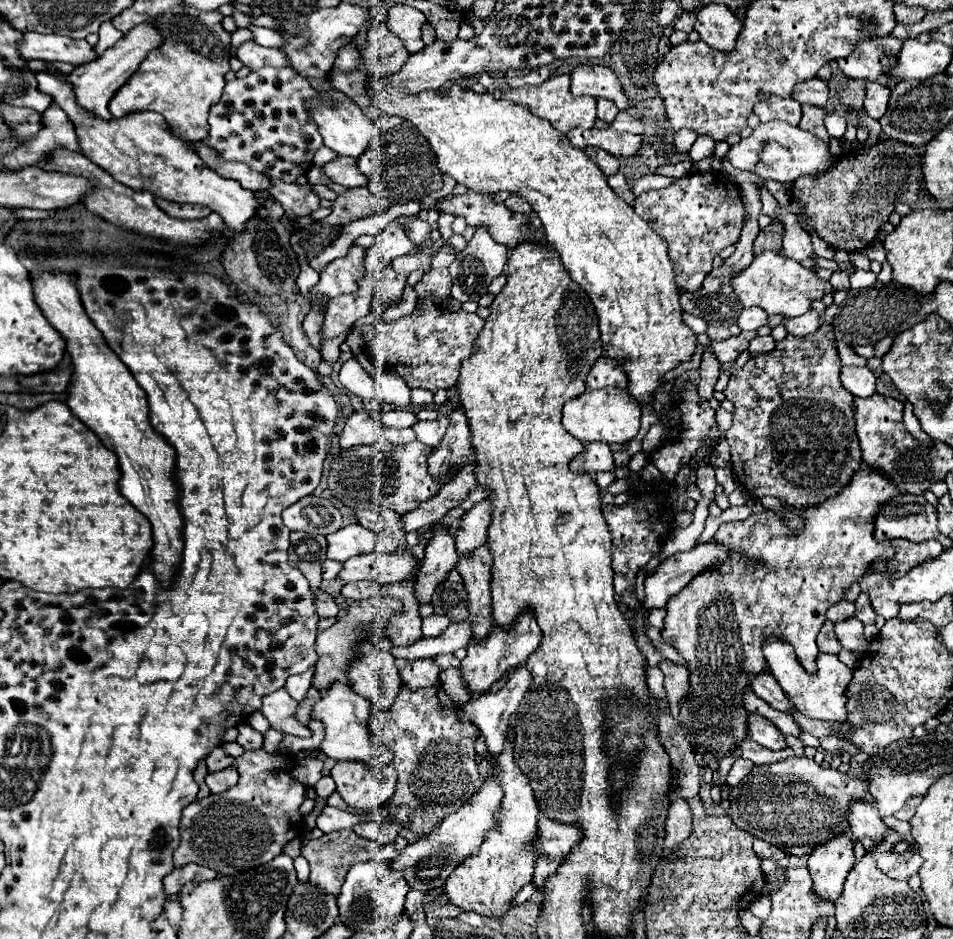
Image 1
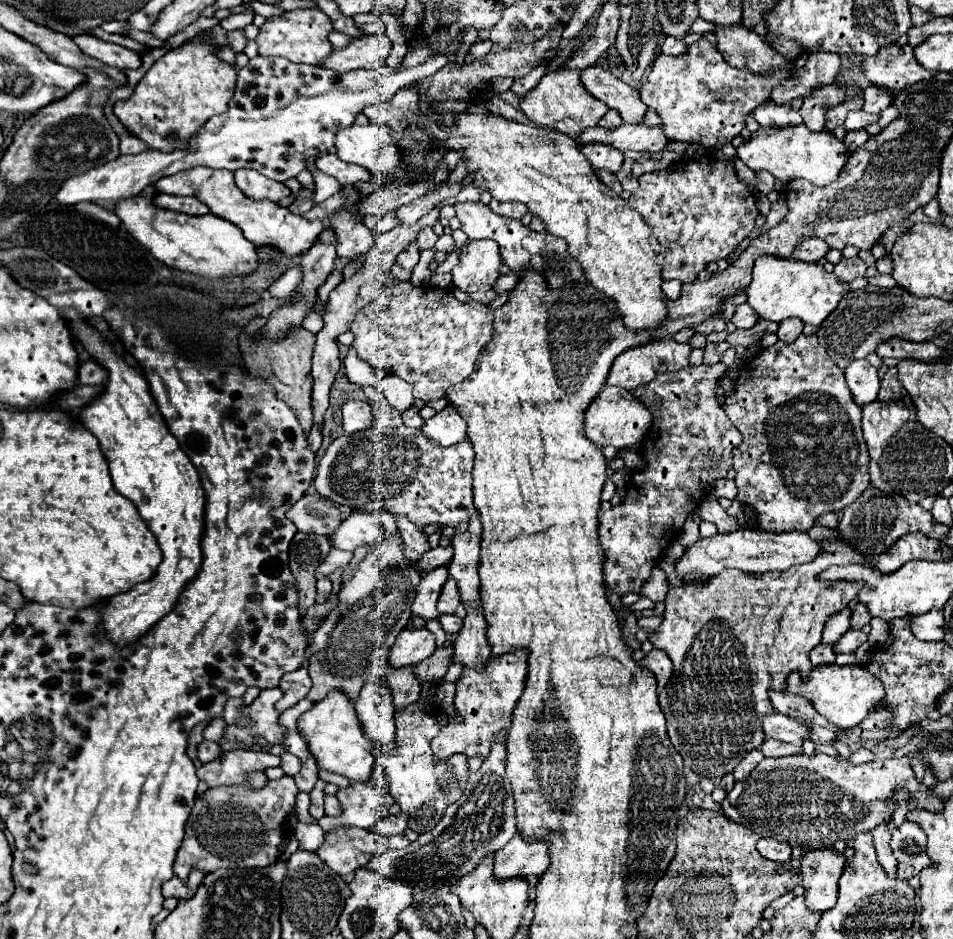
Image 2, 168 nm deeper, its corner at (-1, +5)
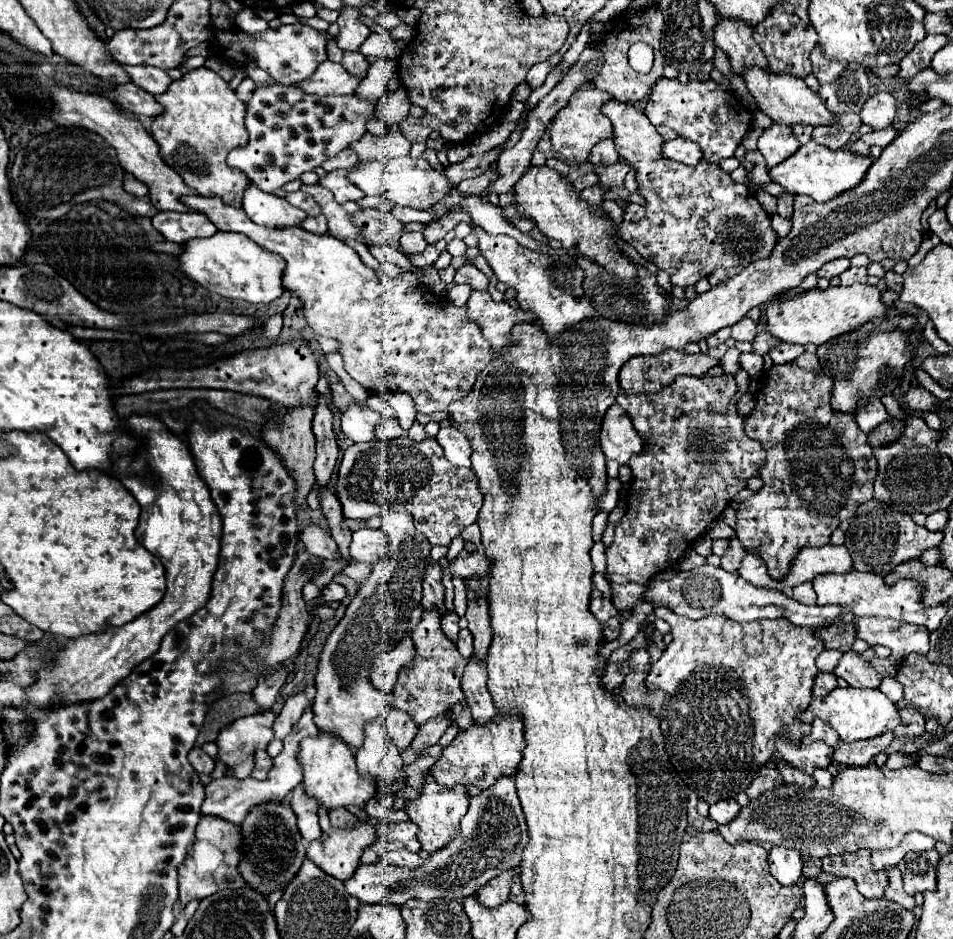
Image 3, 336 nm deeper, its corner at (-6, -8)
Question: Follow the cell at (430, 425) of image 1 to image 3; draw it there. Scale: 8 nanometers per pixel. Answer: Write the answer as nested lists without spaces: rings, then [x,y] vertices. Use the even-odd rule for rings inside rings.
[[[447,426],[447,428],[441,428],[435,438],[445,450],[445,458],[451,464],[471,468],[471,442],[461,430],[457,430],[455,426]]]

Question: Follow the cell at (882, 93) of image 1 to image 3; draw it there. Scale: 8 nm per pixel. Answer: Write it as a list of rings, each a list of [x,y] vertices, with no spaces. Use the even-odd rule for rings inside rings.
[[[879,92],[873,94],[861,108],[861,120],[863,124],[871,126],[873,130],[879,128],[887,128],[891,126],[893,118],[895,118],[895,98],[887,92]]]

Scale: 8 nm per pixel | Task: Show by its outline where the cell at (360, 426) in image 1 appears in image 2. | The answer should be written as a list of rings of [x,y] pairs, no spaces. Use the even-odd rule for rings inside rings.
[[[346,401],[342,405],[342,427],[344,433],[356,433],[372,425],[372,407],[368,401]]]

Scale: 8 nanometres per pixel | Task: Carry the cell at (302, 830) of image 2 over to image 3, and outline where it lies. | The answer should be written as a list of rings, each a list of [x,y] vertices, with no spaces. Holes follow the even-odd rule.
[[[501,776],[491,788],[471,796],[469,812],[461,818],[461,832],[443,848],[433,852],[427,860],[425,878],[415,878],[415,870],[391,864],[359,866],[355,874],[345,880],[345,890],[367,904],[405,904],[407,900],[461,900],[483,888],[491,878],[521,864],[521,854],[527,846],[527,826],[521,804],[515,792],[513,776]]]

